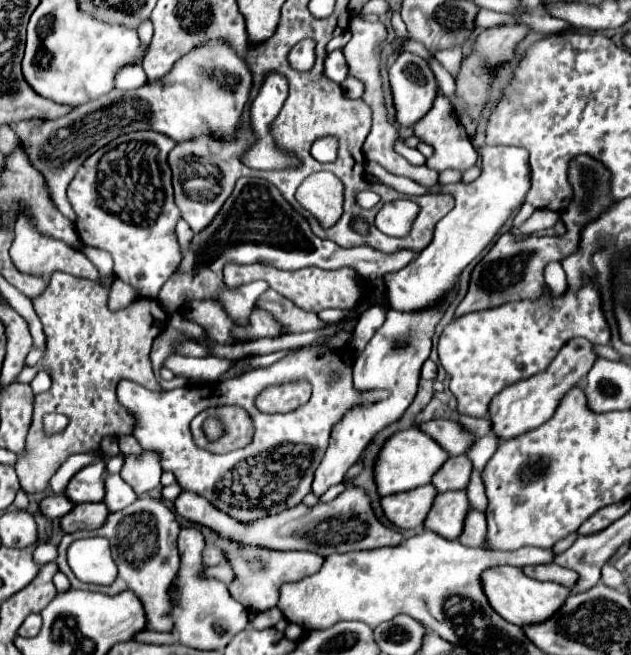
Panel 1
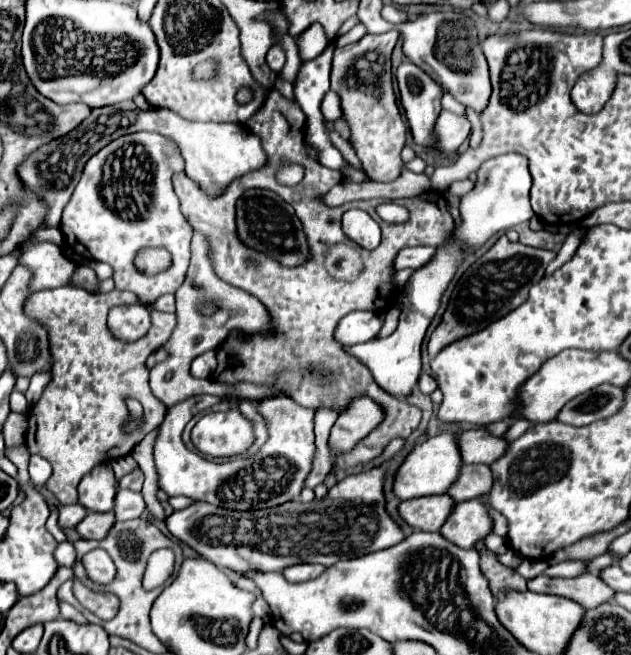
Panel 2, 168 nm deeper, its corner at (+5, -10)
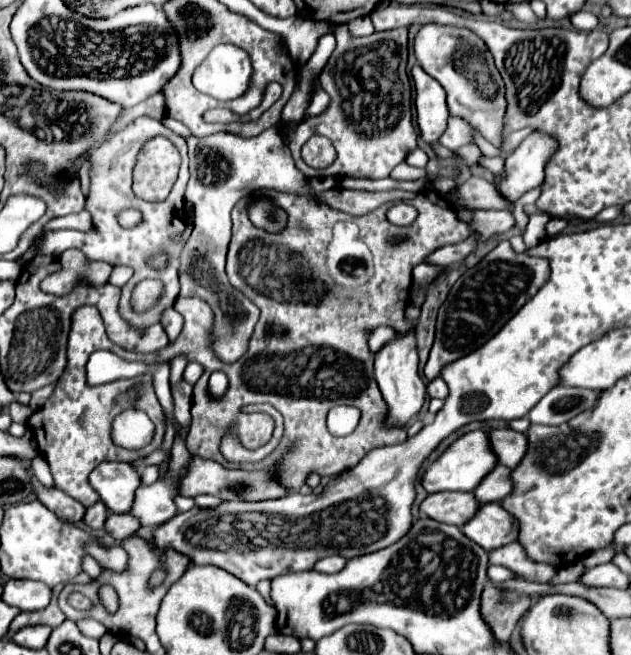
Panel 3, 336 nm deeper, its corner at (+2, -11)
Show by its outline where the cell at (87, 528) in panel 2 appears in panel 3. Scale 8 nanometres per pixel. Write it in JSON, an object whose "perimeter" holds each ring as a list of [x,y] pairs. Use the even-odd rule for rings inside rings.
{"perimeter":[[[111,513],[111,519],[107,519],[107,533],[113,537],[113,539],[127,539],[131,535],[135,535],[139,531],[141,523],[137,517],[133,515],[115,515]]]}

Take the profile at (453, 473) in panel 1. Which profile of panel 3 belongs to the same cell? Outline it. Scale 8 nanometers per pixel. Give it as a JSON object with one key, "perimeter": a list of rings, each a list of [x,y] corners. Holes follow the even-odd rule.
{"perimeter":[[[505,465],[495,467],[495,471],[491,471],[491,475],[487,475],[487,479],[483,479],[483,483],[475,489],[475,497],[479,499],[479,503],[501,501],[511,493],[513,493],[511,469]]]}

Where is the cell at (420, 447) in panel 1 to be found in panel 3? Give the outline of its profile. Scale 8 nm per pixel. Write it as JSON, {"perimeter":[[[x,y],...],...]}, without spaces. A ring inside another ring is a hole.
{"perimeter":[[[483,429],[469,431],[461,435],[425,473],[423,487],[429,493],[437,491],[473,491],[495,467],[497,467],[497,455],[491,449],[489,433]]]}

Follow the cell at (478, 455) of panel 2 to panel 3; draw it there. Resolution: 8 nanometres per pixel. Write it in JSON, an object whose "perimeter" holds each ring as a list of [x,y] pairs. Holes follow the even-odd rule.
{"perimeter":[[[493,429],[489,437],[493,451],[499,455],[499,463],[515,469],[527,453],[527,435],[513,429]]]}

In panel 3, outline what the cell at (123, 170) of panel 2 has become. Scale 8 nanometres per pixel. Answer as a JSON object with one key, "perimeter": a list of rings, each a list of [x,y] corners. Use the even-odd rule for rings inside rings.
{"perimeter":[[[137,117],[133,123],[129,123],[123,131],[115,133],[109,137],[107,143],[103,143],[101,147],[97,147],[93,153],[91,153],[91,163],[93,163],[93,169],[91,169],[91,191],[89,191],[89,199],[87,199],[87,205],[85,209],[91,213],[93,217],[93,229],[89,233],[83,233],[83,231],[69,231],[69,229],[59,229],[59,231],[45,231],[39,239],[39,245],[37,245],[37,255],[61,255],[63,251],[67,249],[81,249],[85,253],[85,257],[89,261],[107,261],[111,265],[131,265],[135,269],[135,275],[129,279],[129,283],[121,289],[121,299],[119,299],[119,315],[127,321],[127,325],[143,331],[155,323],[161,321],[161,315],[165,309],[169,309],[173,303],[175,303],[175,297],[179,295],[179,279],[177,279],[177,267],[179,267],[179,256],[183,243],[175,243],[171,237],[175,233],[181,233],[185,229],[185,199],[183,199],[183,193],[185,193],[185,185],[187,185],[187,179],[189,179],[189,169],[187,169],[187,163],[189,163],[189,157],[187,157],[187,143],[183,137],[175,135],[171,129],[167,129],[161,121],[153,119],[153,117]],[[147,135],[167,135],[169,139],[175,139],[175,145],[179,147],[181,151],[181,171],[179,171],[179,181],[177,181],[177,187],[173,187],[173,191],[169,193],[169,197],[165,201],[157,201],[157,203],[151,203],[151,201],[143,201],[143,199],[137,199],[133,193],[131,193],[131,167],[135,165],[135,151],[139,151],[139,143],[143,143],[143,139],[147,139]],[[123,207],[137,207],[141,213],[143,213],[143,221],[133,227],[133,229],[123,229],[119,223],[117,223],[117,213],[123,209]],[[157,252],[167,252],[169,257],[169,263],[163,267],[163,271],[157,271],[153,269],[149,263],[147,263],[147,257],[153,257],[157,255]],[[143,279],[163,279],[165,283],[165,295],[161,297],[159,305],[153,307],[149,313],[145,315],[137,315],[133,313],[131,305],[129,305],[129,299],[131,299],[131,291],[133,287],[143,281]]]}

